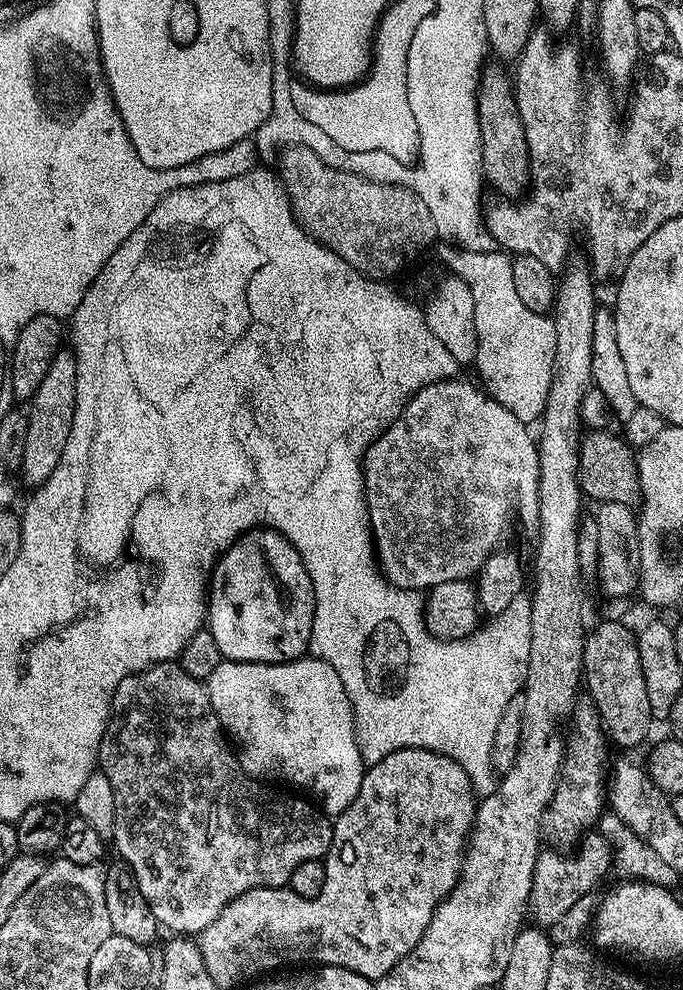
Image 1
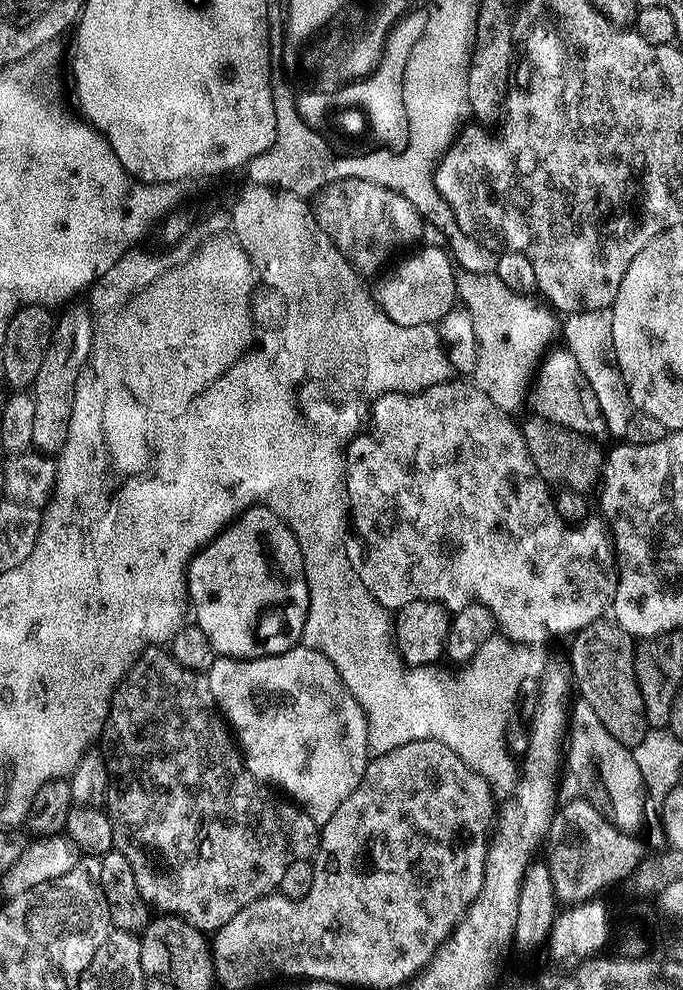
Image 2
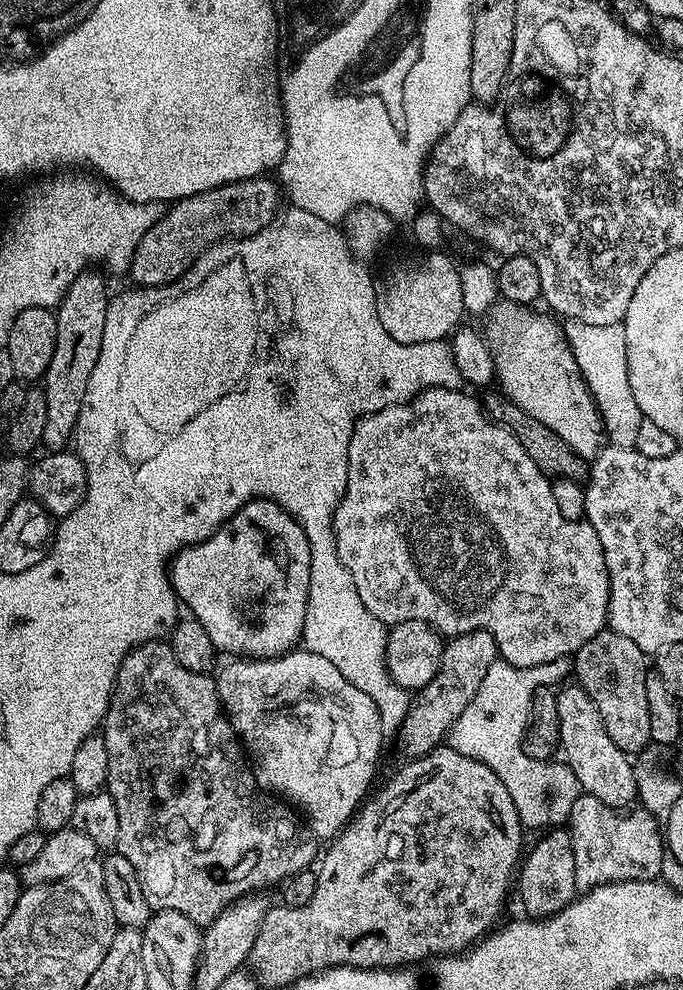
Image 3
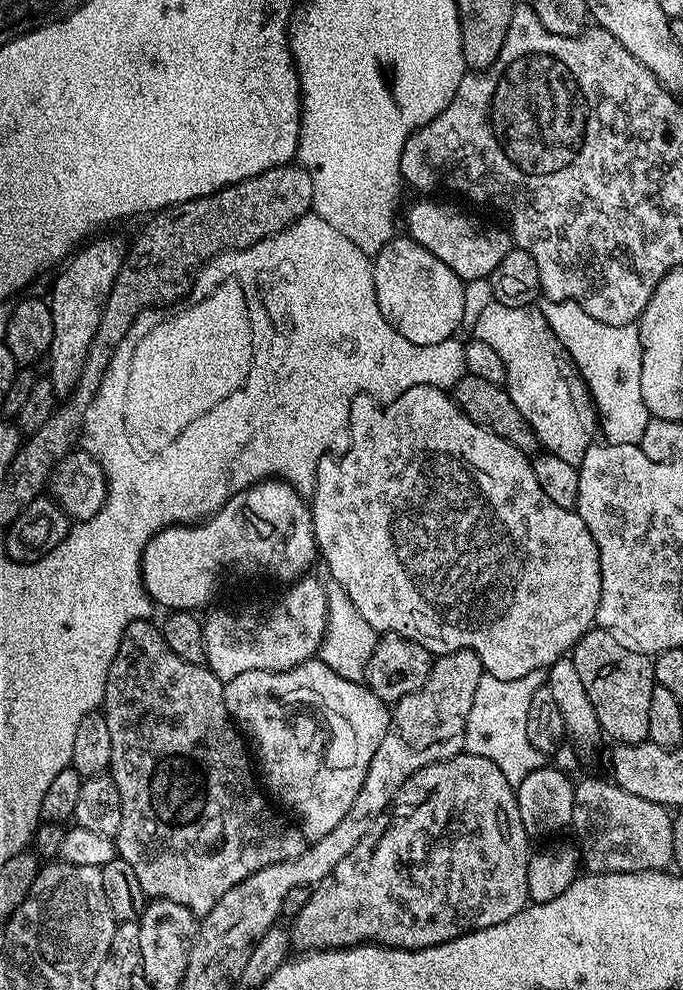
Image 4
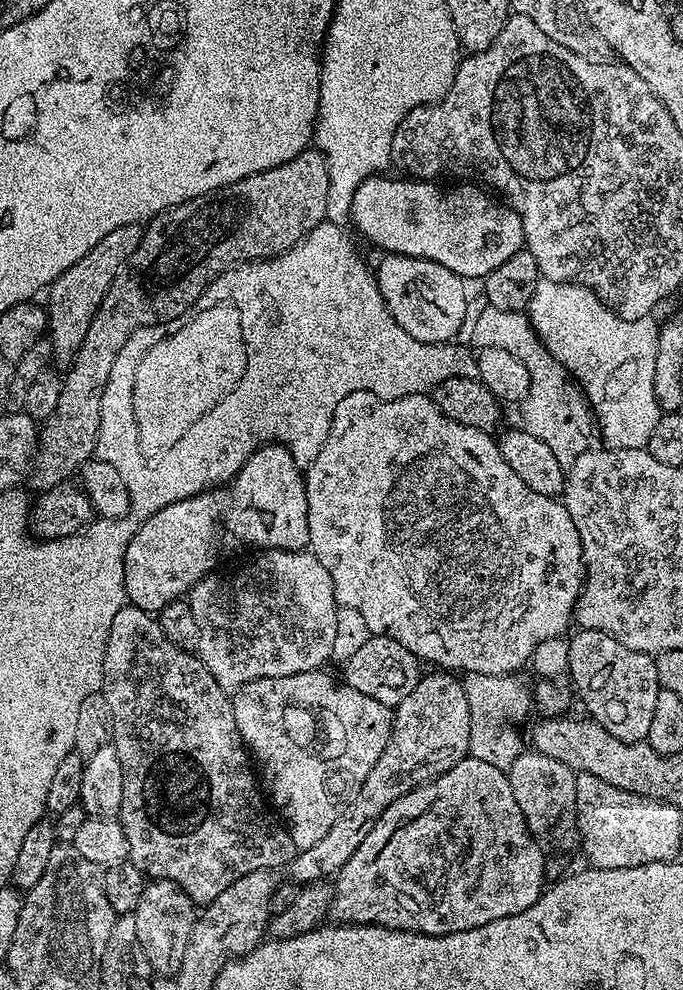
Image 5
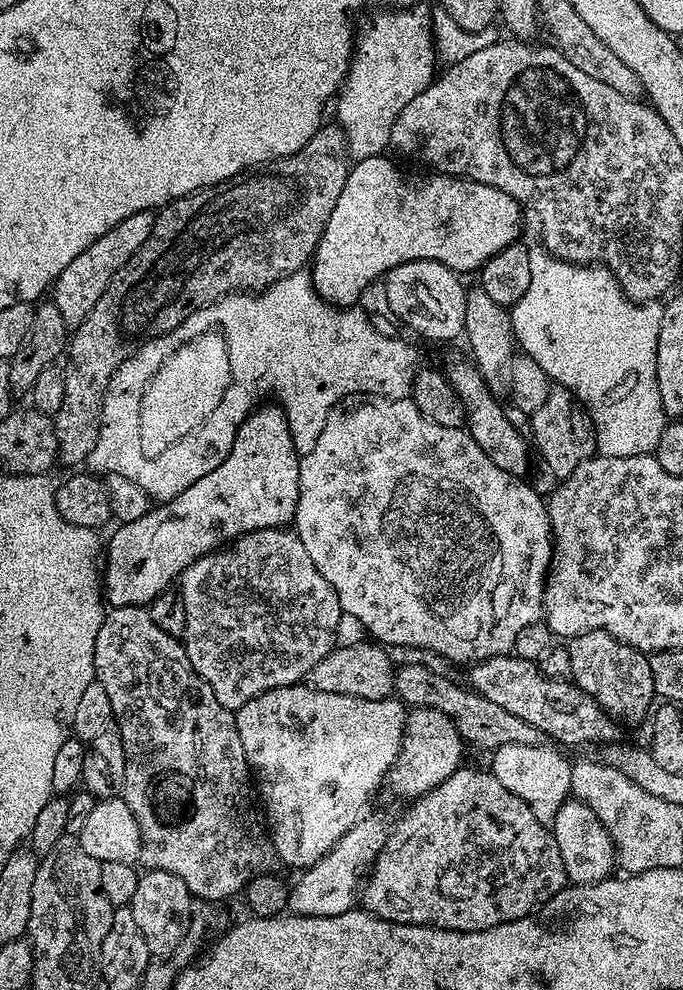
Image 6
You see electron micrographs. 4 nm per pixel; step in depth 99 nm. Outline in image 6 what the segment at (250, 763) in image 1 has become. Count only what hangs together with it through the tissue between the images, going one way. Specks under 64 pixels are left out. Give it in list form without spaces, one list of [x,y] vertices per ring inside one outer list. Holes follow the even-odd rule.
[[[303,683],[291,684],[275,688],[269,692],[263,692],[258,698],[246,702],[235,712],[236,725],[238,726],[238,738],[242,738],[242,750],[246,750],[248,767],[254,773],[255,783],[258,785],[258,796],[265,800],[263,811],[266,813],[266,820],[270,828],[270,839],[272,850],[277,861],[289,864],[295,870],[309,868],[314,862],[318,862],[336,845],[340,839],[349,832],[356,821],[361,819],[362,811],[368,804],[368,799],[376,792],[376,787],[385,783],[390,766],[396,760],[400,749],[400,743],[404,737],[404,721],[406,719],[406,708],[399,699],[389,698],[386,700],[367,700],[366,698],[354,698],[342,694],[330,694]]]

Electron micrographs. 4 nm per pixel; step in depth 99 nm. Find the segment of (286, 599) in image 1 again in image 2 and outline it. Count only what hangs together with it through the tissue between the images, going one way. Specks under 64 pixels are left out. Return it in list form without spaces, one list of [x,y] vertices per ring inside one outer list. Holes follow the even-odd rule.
[[[254,507],[240,515],[240,519],[233,520],[223,532],[212,537],[211,542],[205,544],[195,556],[188,562],[188,602],[190,605],[191,615],[196,615],[194,620],[195,627],[202,630],[202,634],[206,634],[206,638],[210,638],[210,646],[214,646],[214,650],[222,656],[234,656],[238,660],[257,660],[263,656],[277,656],[278,654],[286,654],[291,648],[297,647],[303,641],[304,627],[306,626],[307,614],[313,607],[310,602],[310,590],[306,582],[306,570],[304,569],[304,559],[302,558],[302,550],[298,546],[298,538],[294,538],[294,534],[290,530],[290,526],[286,526],[286,522],[282,522],[282,518],[278,518],[278,514],[269,511],[268,508]]]

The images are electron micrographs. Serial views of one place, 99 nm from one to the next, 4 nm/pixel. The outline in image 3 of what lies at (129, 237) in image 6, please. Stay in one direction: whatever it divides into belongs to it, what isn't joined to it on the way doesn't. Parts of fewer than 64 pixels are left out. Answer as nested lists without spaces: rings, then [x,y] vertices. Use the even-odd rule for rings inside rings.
[[[89,270],[78,274],[78,278],[70,282],[66,294],[55,309],[58,338],[54,342],[50,366],[42,377],[42,387],[46,394],[46,430],[42,444],[48,450],[63,449],[73,439],[86,386],[101,349],[110,291],[108,292],[107,282],[96,272],[99,271]]]

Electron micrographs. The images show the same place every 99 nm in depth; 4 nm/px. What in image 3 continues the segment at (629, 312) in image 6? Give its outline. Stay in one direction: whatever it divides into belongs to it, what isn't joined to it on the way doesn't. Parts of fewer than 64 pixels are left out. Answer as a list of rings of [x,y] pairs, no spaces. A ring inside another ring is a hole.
[[[568,320],[564,333],[570,350],[578,362],[578,370],[584,376],[586,386],[596,400],[596,408],[604,423],[604,435],[611,446],[635,448],[638,426],[642,426],[644,415],[630,394],[630,374],[626,364],[626,334],[620,324],[590,326],[581,320]]]

